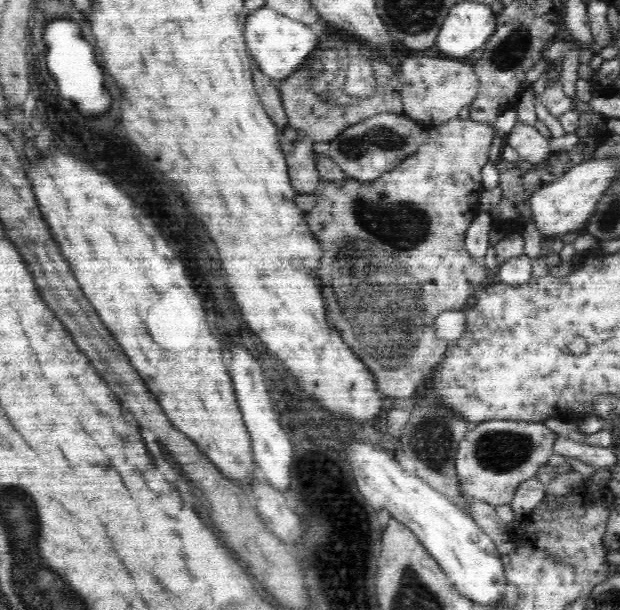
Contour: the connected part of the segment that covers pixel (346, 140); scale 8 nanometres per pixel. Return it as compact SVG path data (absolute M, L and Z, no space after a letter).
M382 113L344 129L340 135L329 141L330 148L327 153L348 178L368 183L378 179L383 173L392 171L408 156L415 154L428 136L428 130L422 129L404 113Z

